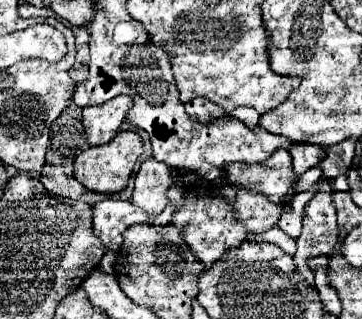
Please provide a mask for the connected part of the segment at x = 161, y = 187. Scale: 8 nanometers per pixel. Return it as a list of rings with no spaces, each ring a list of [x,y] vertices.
[[[147,159],[135,175],[135,191],[131,203],[141,207],[149,219],[155,219],[167,205],[165,189],[173,185],[173,171],[159,161]]]

